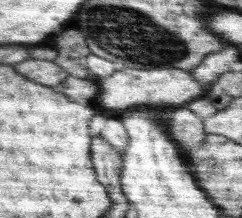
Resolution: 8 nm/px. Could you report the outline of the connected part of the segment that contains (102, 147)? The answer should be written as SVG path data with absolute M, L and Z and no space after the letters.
M94 138L94 168L98 168L98 180L110 190L110 194L122 194L121 172L123 160L105 138Z

